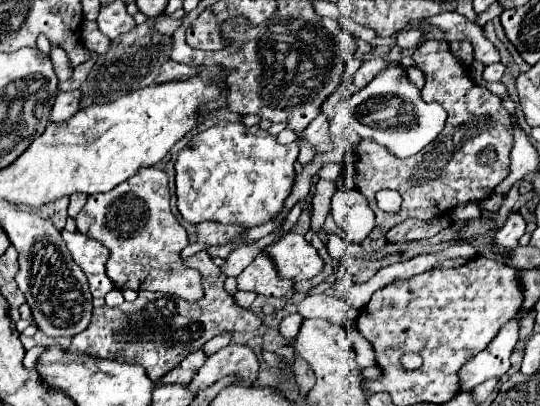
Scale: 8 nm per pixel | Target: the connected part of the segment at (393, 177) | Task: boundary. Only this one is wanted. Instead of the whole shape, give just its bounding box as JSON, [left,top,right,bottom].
[344,40,512,240]

